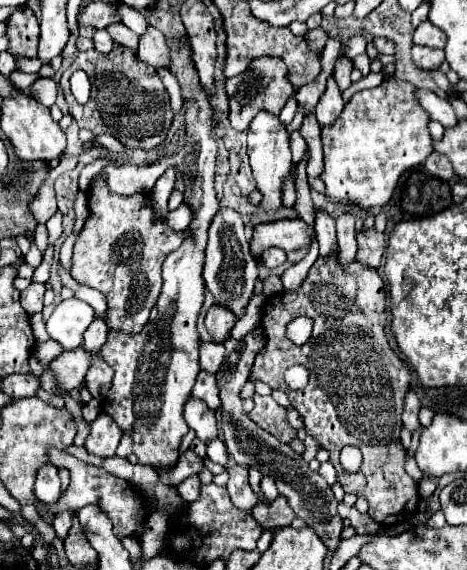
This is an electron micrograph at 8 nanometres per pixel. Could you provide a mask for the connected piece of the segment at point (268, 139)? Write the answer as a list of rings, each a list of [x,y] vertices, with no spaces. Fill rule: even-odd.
[[[260,112],[250,128],[248,128],[248,154],[250,154],[250,166],[254,172],[254,178],[258,182],[258,188],[264,194],[262,206],[265,210],[280,208],[280,188],[282,188],[282,178],[290,172],[292,168],[292,156],[290,156],[290,144],[288,144],[288,134],[286,128],[280,124],[278,116],[270,112]]]

